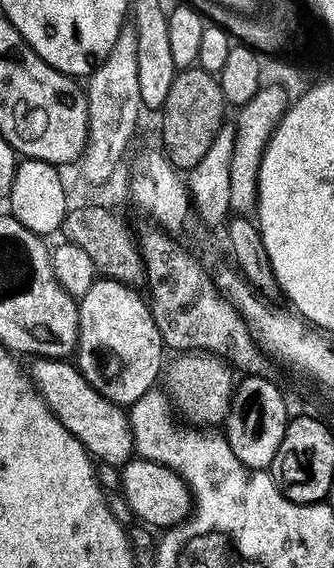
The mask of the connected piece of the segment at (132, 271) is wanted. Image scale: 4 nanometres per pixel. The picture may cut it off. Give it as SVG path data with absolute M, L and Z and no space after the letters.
M78 207L66 217L64 235L69 242L75 243L96 265L99 276L114 279L128 287L141 288L147 282L145 263L139 240L134 240L130 227L114 211L106 207Z

